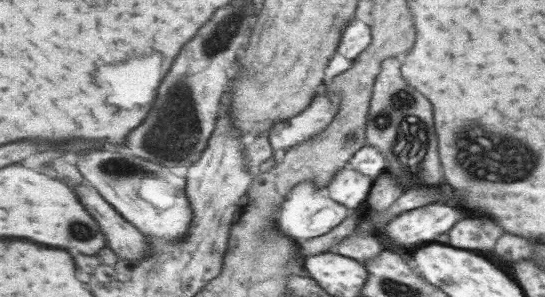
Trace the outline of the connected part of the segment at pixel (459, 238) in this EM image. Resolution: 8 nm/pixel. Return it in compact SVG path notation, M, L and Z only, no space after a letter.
M464 218L458 224L454 224L448 235L446 244L452 248L476 250L484 252L493 250L496 238L502 234L498 226L492 224L490 218Z

